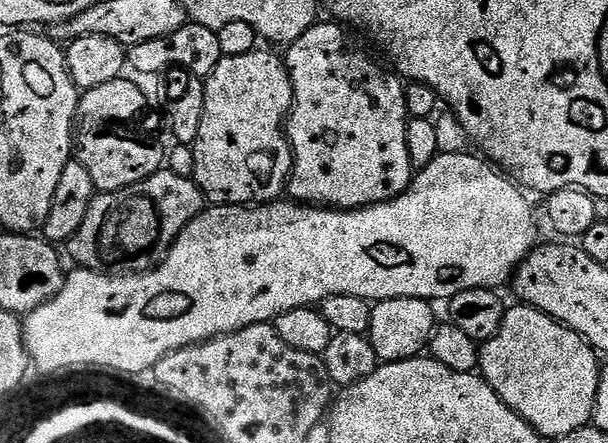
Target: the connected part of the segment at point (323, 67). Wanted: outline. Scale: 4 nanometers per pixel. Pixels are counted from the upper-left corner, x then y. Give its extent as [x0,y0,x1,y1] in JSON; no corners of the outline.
[284,22,416,208]

